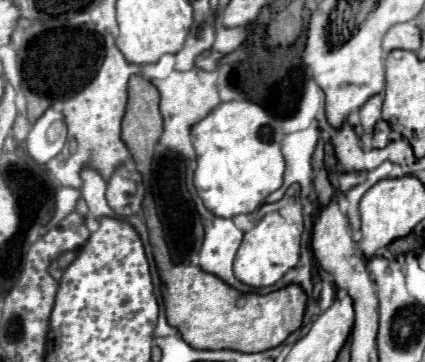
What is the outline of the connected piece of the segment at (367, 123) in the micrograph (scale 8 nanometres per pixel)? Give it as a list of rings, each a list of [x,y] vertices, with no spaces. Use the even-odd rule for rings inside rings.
[[[372,95],[362,107],[360,107],[360,125],[362,125],[362,131],[366,133],[372,133],[376,121],[380,119],[380,113],[382,113],[382,95]]]

